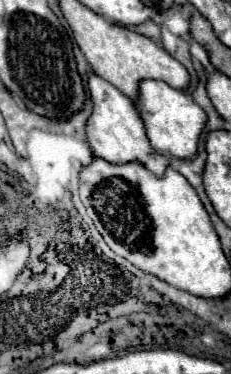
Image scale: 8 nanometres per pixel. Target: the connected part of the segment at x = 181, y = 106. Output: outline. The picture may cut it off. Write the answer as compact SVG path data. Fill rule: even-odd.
M145 80L141 82L139 98L135 104L141 112L141 118L145 122L147 136L153 148L179 160L189 160L197 156L199 138L207 124L207 114L195 104L191 94L169 88L165 82L159 82L159 80Z

